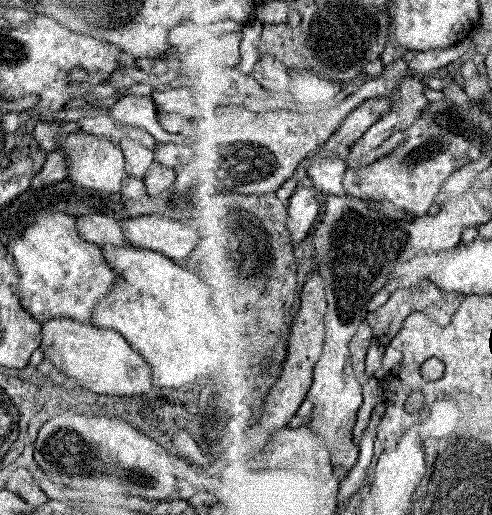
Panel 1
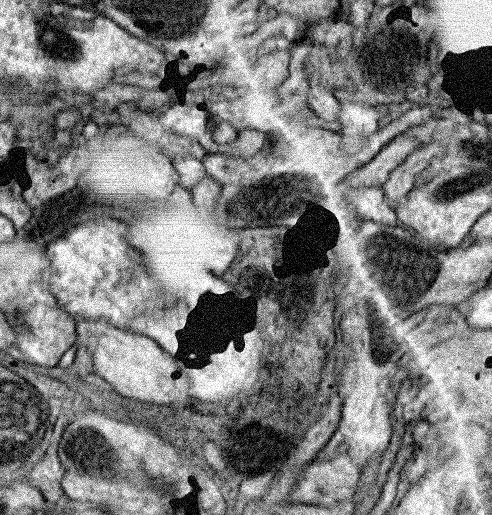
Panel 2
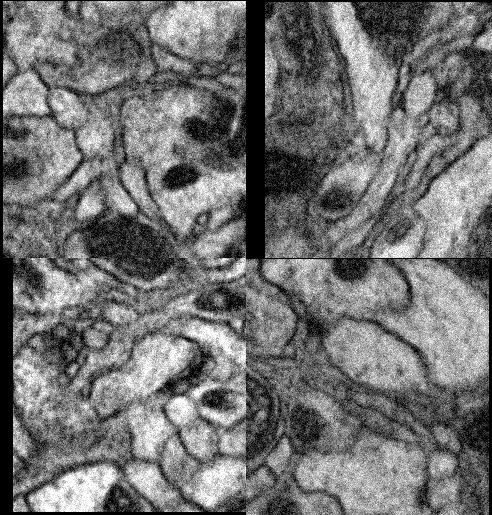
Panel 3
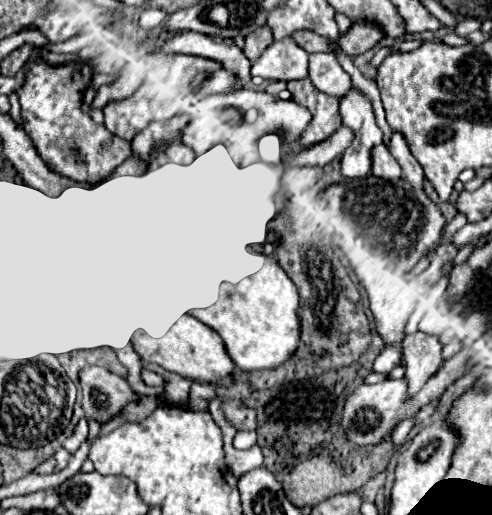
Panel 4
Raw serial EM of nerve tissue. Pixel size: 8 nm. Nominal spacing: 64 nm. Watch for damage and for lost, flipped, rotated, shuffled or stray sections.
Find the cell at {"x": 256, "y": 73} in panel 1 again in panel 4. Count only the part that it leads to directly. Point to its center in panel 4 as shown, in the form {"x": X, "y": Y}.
{"x": 326, "y": 74}

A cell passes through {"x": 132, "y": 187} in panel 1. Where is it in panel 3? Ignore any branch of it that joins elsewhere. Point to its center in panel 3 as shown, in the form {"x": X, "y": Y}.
{"x": 177, "y": 464}

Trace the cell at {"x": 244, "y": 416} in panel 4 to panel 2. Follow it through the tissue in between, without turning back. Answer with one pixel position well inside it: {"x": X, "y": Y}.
{"x": 211, "y": 453}

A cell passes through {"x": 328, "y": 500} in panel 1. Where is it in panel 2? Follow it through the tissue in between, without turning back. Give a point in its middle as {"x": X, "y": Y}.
{"x": 333, "y": 483}

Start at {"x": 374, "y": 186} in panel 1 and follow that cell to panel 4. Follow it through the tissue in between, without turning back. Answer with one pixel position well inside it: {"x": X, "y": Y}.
{"x": 472, "y": 107}

